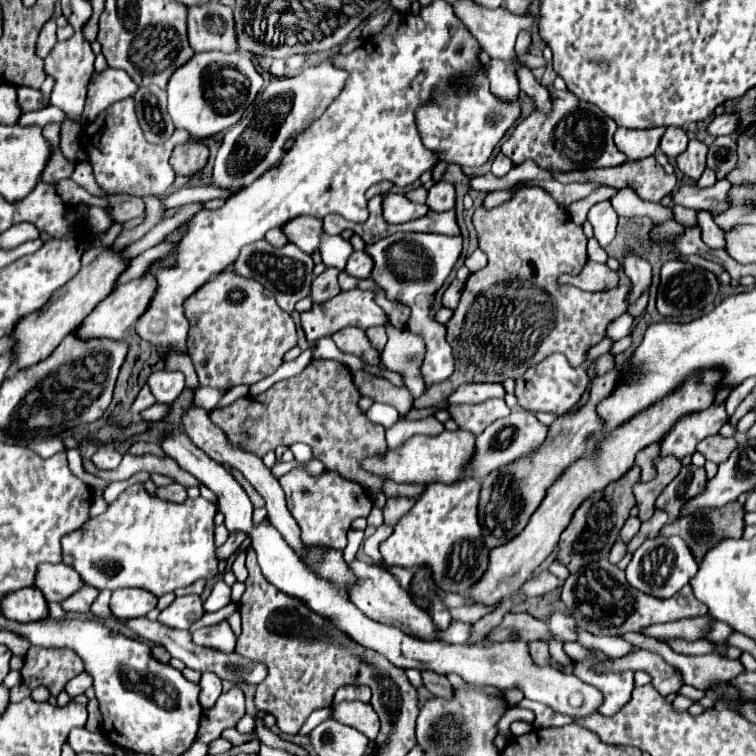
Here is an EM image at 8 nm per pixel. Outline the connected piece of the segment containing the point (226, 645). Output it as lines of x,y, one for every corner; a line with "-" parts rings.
226,621
194,631
192,639
194,639
196,645
218,649
218,651
224,651
224,653
230,653
236,647
236,635
232,633
232,629

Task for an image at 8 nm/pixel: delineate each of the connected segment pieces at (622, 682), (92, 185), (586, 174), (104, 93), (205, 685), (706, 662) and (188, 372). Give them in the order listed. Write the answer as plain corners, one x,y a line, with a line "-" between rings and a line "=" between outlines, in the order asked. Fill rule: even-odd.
590,649
590,651
594,657
586,657
582,661
576,661
572,665
572,673
578,679
582,679
584,683
602,691
604,701
598,707
598,713
612,717
614,713
618,713
622,709
622,705
626,705
626,701
630,701
630,695
634,689
634,673
630,673
630,671
626,671
626,673
614,673
614,671
598,673
598,671
594,671
592,661
606,661
608,655
604,655
598,649
=
78,162
71,175
71,179
92,195
98,197
104,197
107,195
102,189
100,189
100,187
98,187
91,164
=
646,157
642,161
626,161
618,167
610,167
610,169
578,169
578,171
570,171
570,173
562,173
562,171
550,171
552,177
560,183
598,183
598,185
608,185
614,189
624,189
630,187
636,191
636,195
644,201
654,201
660,203
662,197
672,195
676,189
676,175
666,175
664,169
656,163
654,157
=
104,69
102,73
94,71
90,85
88,85
88,97
86,97
86,107
80,117
80,125
86,125
86,121
94,121
98,113
102,113
106,107
112,103
132,97
136,93
138,85
130,81
128,73
120,69
=
202,673
200,687
202,687
202,693
200,693
200,705
202,705
202,709
214,707
216,699
222,693
222,681
214,673
=
624,633
620,637
626,639
630,645
634,645
636,649
648,649
648,651
662,655
670,665
682,671
686,685
692,685
702,691
710,691
726,683
726,679
732,679
738,671
740,673
744,671
740,661
732,661
732,659
726,659
714,653
700,655
700,657
678,655
666,643
660,643
654,637
644,637
642,633
=
170,353
166,357
166,369
176,369
176,371
182,371
184,377
186,377
186,385
196,391
198,387
198,377
196,377
196,371
192,367
192,361
188,359
188,355
180,355
180,353

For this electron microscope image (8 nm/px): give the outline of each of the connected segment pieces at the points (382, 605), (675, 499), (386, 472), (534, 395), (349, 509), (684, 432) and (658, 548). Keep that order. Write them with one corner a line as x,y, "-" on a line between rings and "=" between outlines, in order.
356,559
352,563
348,563
348,567
350,567
350,571
356,577
356,581
348,585
348,597
370,619
382,621
386,625
400,627
404,633
410,633
410,635
416,635
416,637
426,637
426,639
434,637
434,639
444,639
444,641
450,641
450,643
466,643
468,641
466,637
470,635
470,627
472,625
452,621
450,627
444,633
438,633
436,627
432,625
432,619
430,619
428,611
416,607
414,601
408,597
408,593
398,585
398,581
390,573
386,573
384,569
380,569
376,565
368,565
368,563
356,561
=
694,465
682,467
676,479
656,499
656,509
666,511
670,519
678,519
686,501
700,495
706,489
704,485
706,485
704,467
694,467
=
442,431
434,437
414,435
400,447
386,449
384,455
362,459
362,469
396,483
454,483
464,477
464,465
474,453
474,439
468,431
=
554,353
546,357
546,361
540,361
538,365
530,367
516,381
516,399
518,399
518,405
530,413
546,411
554,415
564,415
582,399
588,383
590,383
590,377
586,367
572,367
566,361
566,357
562,357
562,353
=
292,469
280,477
280,485
288,497
288,509
300,527
300,537
306,547
344,549
346,533
356,517
368,517
372,501
362,485
340,477
334,471
326,471
320,477
310,477
302,469
=
714,403
704,411
680,417
680,421
676,421
674,427
670,427
670,431
660,439
660,457
674,455
682,461
686,455
696,453
696,445
704,437
716,435
726,421
728,415
722,403
=
654,537
646,543
642,543
636,553
632,555
632,561
626,567
626,579
628,583
642,591
642,593
650,593
652,597
660,597
660,599
668,599
674,593
678,593
684,585
690,583
690,577
694,577
694,573
698,571
698,563
694,561
688,545
680,539
680,537

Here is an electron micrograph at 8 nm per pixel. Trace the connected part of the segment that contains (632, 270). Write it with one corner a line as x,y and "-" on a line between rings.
626,251
624,253
624,259
620,261
624,273
630,277
632,281
632,293
630,293
630,303
636,301
640,297
642,291
646,291
650,287
650,279
652,279
652,269
650,269
650,263
644,261
642,257
638,257
636,253
632,251

